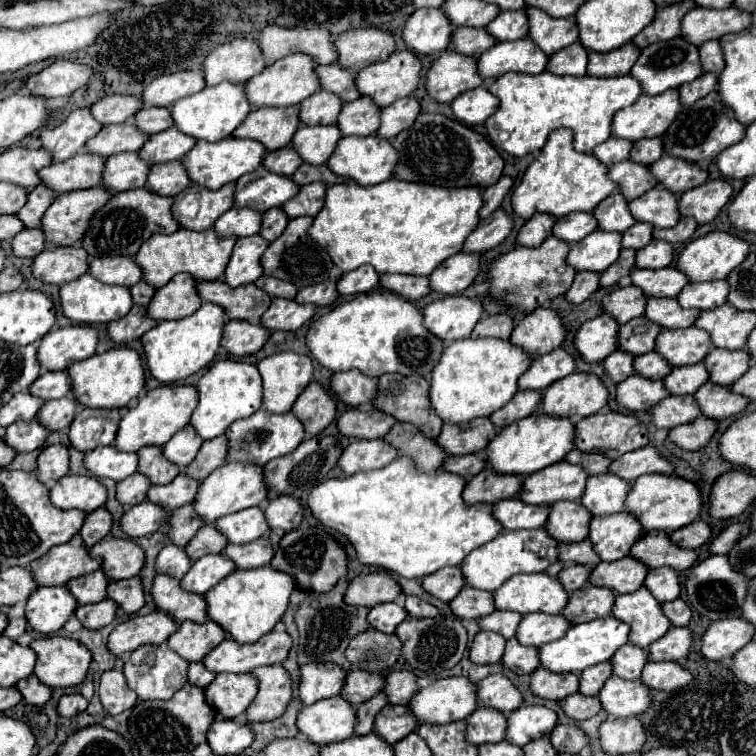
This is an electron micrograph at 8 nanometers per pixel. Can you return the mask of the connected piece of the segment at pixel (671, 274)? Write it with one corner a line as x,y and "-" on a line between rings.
666,266
660,270
632,270
630,274
632,286
640,288
648,298
674,298
686,284
688,278
680,274
674,266

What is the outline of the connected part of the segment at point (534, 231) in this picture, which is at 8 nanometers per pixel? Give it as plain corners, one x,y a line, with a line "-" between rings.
534,214
518,232
516,244
518,246
540,246
546,236
552,234
554,218
548,218
548,214

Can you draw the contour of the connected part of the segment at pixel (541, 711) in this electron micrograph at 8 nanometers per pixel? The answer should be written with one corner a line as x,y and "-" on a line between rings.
520,706
508,714
504,740
516,746
526,746
532,740
544,738
556,726
556,712
544,706

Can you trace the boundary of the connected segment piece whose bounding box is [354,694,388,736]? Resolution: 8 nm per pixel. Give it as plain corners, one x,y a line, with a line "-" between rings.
384,694
372,696
370,700
362,702
360,708
356,710
356,726
354,726
354,734
356,736
366,736
372,732
372,724
374,724
374,716
386,706
386,698

